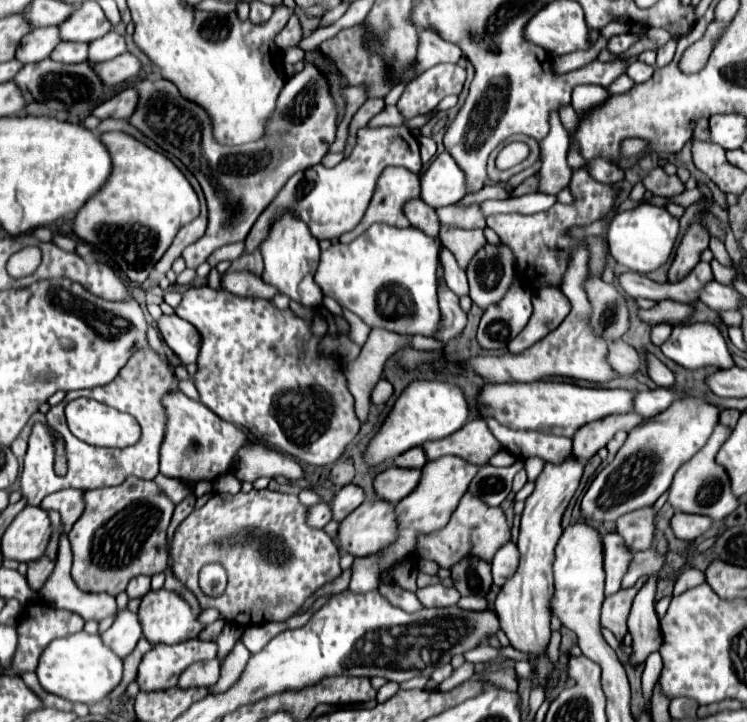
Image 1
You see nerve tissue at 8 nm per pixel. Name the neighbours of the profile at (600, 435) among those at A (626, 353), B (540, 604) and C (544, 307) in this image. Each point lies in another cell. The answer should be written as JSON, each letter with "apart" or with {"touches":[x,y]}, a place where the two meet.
{"A":"apart","B":{"touches":[577,459]},"C":"apart"}

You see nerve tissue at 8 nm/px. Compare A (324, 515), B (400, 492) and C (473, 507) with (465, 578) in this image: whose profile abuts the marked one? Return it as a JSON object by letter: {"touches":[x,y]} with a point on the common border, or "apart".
{"A":"apart","B":"apart","C":{"touches":[470,554]}}

